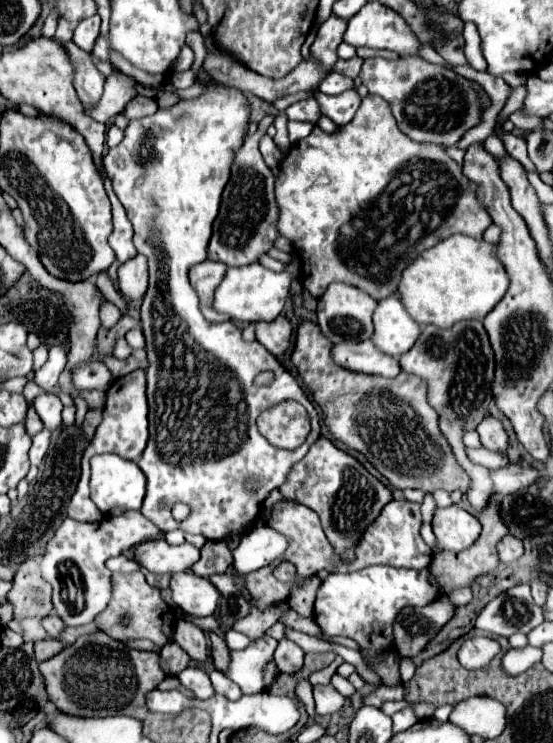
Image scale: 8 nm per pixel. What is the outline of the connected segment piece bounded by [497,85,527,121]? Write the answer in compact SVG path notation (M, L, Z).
M525 85L514 88L497 119L503 119L503 121L508 120L513 112L521 108L526 95L527 89Z

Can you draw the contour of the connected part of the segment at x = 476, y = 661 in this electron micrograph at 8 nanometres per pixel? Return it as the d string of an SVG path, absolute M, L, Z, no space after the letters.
M469 638L463 642L459 650L459 662L465 668L477 670L481 666L487 666L491 658L499 652L499 644L491 638Z

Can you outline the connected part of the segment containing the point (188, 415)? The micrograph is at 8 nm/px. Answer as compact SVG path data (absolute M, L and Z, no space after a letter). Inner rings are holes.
M209 84L205 86L205 92L197 98L191 98L191 100L179 100L175 106L169 106L169 108L159 108L155 114L151 116L145 116L145 118L139 118L139 120L131 120L129 126L125 128L125 138L119 146L115 148L109 148L109 152L105 154L103 158L103 164L107 168L107 174L113 182L113 192L117 194L119 202L125 206L127 210L127 218L131 220L133 224L133 230L135 230L135 236L133 236L133 244L137 248L139 254L145 254L145 258L149 260L149 290L145 292L143 296L143 304L141 304L141 328L143 328L143 334L145 334L145 340L147 340L147 358L149 358L149 366L147 366L147 400L149 400L149 440L147 440L147 448L143 450L137 466L143 470L145 478L147 478L147 494L145 494L145 500L143 500L143 506L141 506L141 514L151 520L163 534L169 532L169 530L177 530L181 528L183 532L189 532L189 534L201 534L205 536L207 540L225 540L229 538L229 534L233 530L245 530L249 528L255 518L259 516L259 510L261 510L261 504L263 500L269 496L269 492L273 488L277 488L289 474L291 466L295 462L299 462L299 458L303 458L309 450L309 446L319 438L319 416L317 416L317 410L315 406L309 402L309 398L305 396L305 392L299 388L297 380L279 364L279 360L267 352L257 340L253 342L245 342L243 336L241 336L241 330L233 324L233 322L223 322L223 324L211 324L203 318L203 314L199 312L199 298L195 294L195 290L191 288L189 284L189 278L187 278L187 270L193 266L193 264L199 264L203 260L207 260L207 242L211 238L211 224L217 216L217 210L219 210L219 202L221 202L221 192L225 188L225 184L229 182L231 178L231 164L235 160L235 152L241 148L243 144L243 138L245 138L245 132L247 132L247 122L249 122L249 116L251 116L251 102L247 100L247 96L237 90L237 88L231 88L231 86L217 86L217 84ZM263 370L273 370L275 372L275 382L269 384L269 386L255 386L253 380L259 372ZM287 398L293 398L297 400L299 404L303 404L307 408L307 412L311 414L311 432L307 436L307 440L295 448L295 450L281 450L281 448L275 448L271 446L257 430L257 416L287 400ZM245 478L253 478L255 482L259 482L259 488L255 492L249 492L245 488ZM175 502L185 502L191 506L191 516L183 522L175 522L175 518L171 516L171 508Z

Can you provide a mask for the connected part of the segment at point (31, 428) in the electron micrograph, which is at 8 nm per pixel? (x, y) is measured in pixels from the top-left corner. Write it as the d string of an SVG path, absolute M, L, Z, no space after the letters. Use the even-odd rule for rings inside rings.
M29 404L29 412L27 412L27 418L25 418L25 426L27 426L27 432L29 432L31 436L35 436L39 430L43 430L43 422L41 422L41 418L37 416L33 404Z

